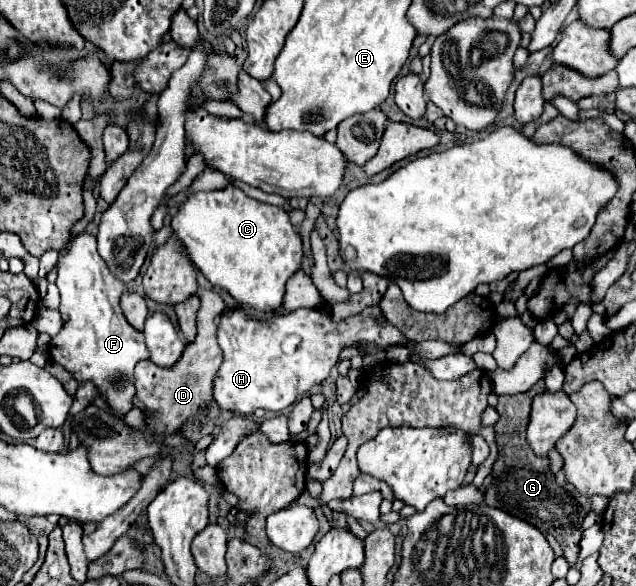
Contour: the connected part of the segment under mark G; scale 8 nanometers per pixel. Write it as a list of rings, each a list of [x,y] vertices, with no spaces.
[[[539,380],[529,392],[521,394],[505,394],[499,396],[497,412],[501,420],[493,426],[497,432],[497,446],[499,458],[493,466],[493,482],[485,490],[485,504],[505,510],[539,530],[549,530],[563,548],[563,556],[579,554],[579,540],[581,540],[581,520],[585,518],[583,508],[569,496],[561,486],[555,484],[553,474],[549,470],[549,458],[539,458],[533,454],[525,440],[525,428],[529,422],[529,408],[535,394],[545,392],[545,382]]]

